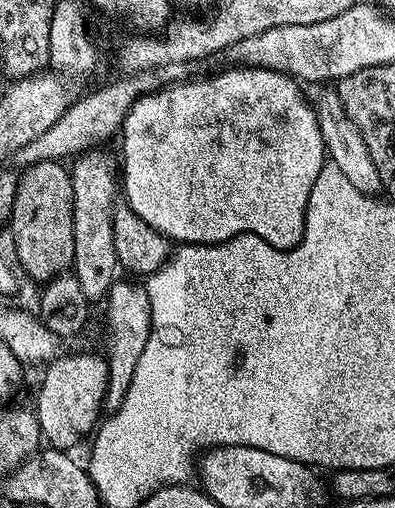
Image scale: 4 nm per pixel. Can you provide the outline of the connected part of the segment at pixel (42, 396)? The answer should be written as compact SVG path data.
M72 354L62 358L49 363L43 371L36 411L43 441L53 450L68 452L97 429L108 392L109 374L108 363L100 354Z

